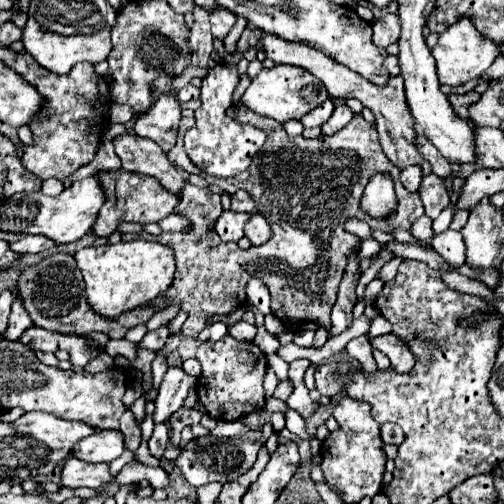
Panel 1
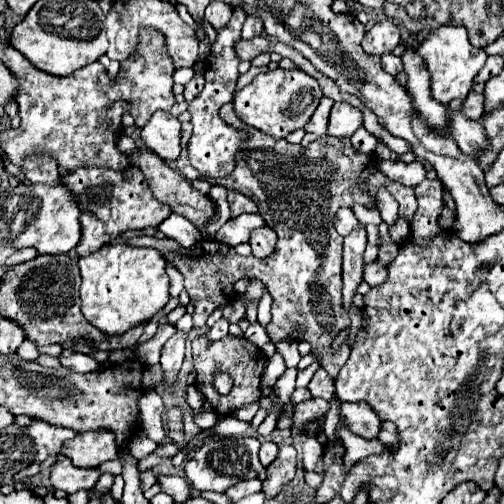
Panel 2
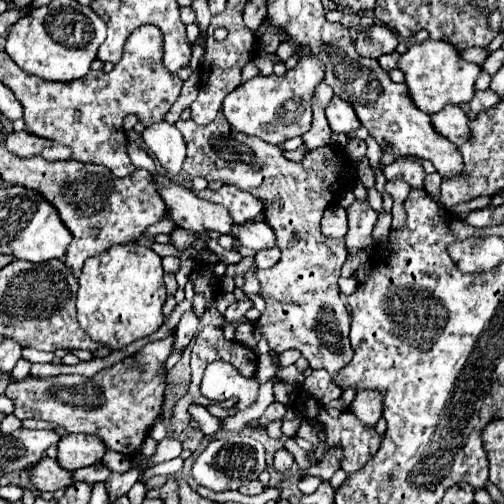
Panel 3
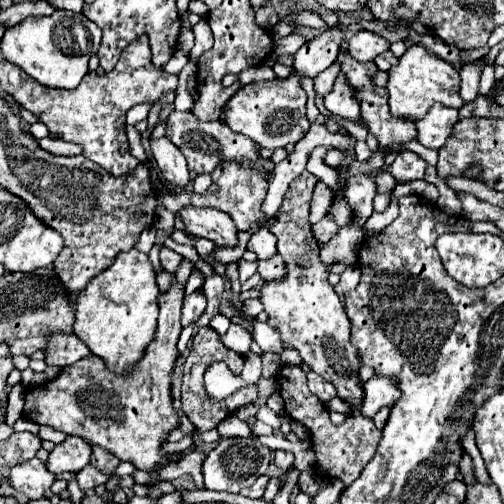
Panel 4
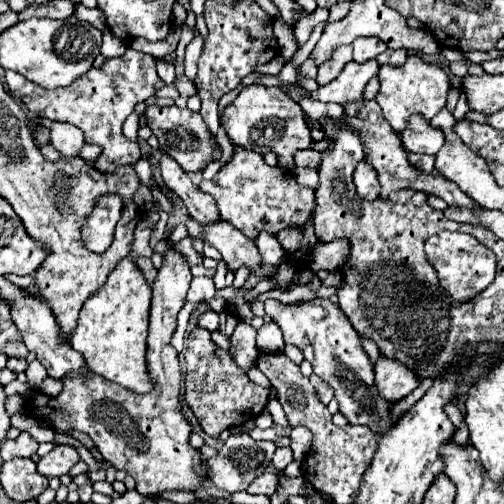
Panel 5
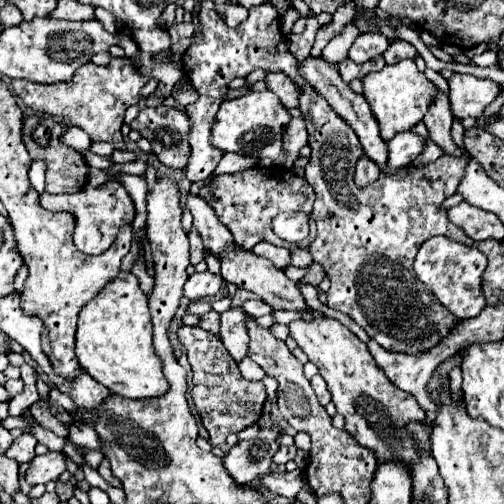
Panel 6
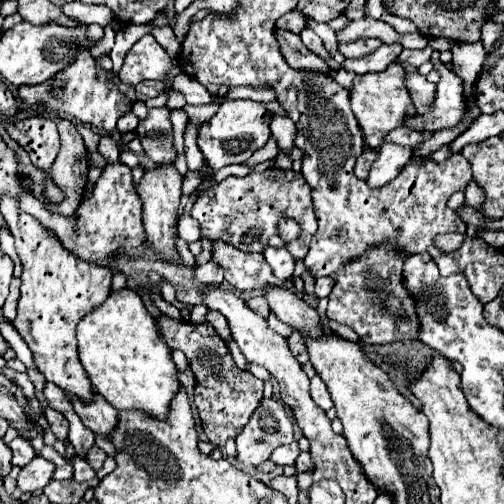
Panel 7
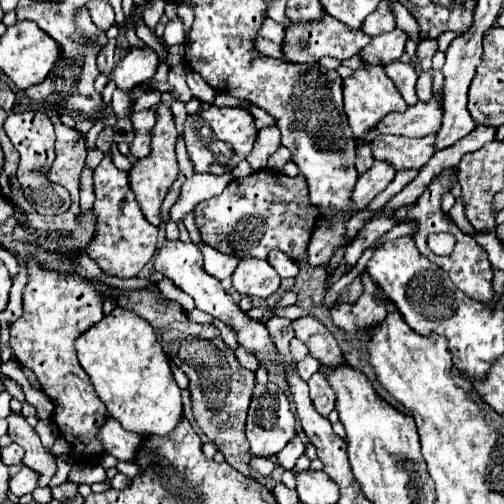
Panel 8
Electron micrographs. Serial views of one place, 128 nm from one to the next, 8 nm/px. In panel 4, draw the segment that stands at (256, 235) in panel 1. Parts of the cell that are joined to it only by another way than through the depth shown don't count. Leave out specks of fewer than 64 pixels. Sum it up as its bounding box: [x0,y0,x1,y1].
[257,253,286,281]

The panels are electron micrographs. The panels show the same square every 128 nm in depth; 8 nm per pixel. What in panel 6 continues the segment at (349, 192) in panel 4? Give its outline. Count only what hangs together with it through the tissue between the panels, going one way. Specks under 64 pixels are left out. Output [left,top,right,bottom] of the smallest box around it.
[354,156,380,186]

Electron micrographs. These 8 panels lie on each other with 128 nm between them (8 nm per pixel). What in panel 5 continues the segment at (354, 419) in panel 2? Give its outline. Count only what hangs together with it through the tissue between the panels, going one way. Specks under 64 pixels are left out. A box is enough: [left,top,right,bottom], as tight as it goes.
[374,356,420,400]

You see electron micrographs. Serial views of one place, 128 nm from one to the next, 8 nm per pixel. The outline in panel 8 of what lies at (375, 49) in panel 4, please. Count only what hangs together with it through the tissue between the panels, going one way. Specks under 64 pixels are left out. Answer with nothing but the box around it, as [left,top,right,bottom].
[284,16,370,64]

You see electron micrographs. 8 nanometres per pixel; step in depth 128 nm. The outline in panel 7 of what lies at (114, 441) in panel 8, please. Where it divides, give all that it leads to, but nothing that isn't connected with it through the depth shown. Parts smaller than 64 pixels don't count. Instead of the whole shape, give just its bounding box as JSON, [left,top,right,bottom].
[68,394,118,438]

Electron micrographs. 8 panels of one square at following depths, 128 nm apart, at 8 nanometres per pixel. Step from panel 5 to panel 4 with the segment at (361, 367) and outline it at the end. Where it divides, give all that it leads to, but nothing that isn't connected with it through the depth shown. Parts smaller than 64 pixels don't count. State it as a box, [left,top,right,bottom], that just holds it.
[262,170,364,410]

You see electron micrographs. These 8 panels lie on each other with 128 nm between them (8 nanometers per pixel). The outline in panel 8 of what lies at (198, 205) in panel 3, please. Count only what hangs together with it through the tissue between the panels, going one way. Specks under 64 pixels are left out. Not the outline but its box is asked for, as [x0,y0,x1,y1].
[294,316,344,366]

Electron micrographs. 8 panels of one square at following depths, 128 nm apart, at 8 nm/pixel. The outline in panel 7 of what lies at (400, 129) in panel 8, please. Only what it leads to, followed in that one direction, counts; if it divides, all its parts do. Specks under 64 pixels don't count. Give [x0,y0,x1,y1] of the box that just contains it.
[404,50,466,132]

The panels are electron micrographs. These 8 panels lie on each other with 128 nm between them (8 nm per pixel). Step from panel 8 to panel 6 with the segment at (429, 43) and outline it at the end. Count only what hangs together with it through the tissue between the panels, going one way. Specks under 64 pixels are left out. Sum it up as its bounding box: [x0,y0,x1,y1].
[384,42,418,64]

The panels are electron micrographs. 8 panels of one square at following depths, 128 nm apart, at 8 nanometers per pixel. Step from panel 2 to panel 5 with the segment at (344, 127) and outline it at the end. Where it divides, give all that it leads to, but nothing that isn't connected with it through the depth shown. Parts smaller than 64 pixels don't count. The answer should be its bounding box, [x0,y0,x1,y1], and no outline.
[284,60,380,102]

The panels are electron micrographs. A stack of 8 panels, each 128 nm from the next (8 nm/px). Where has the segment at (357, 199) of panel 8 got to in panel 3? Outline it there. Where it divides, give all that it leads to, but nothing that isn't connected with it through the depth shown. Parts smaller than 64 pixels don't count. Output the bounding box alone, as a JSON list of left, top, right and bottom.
[430,104,470,146]

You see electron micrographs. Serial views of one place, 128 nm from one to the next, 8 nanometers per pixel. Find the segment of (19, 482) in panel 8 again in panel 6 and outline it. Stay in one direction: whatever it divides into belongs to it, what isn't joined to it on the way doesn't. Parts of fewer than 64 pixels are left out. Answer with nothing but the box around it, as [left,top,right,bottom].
[24,452,66,486]

